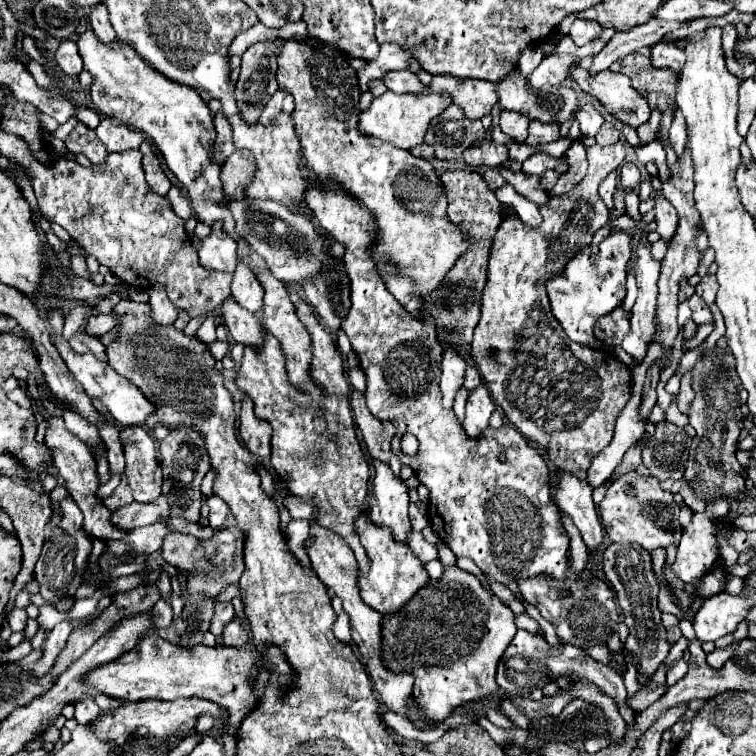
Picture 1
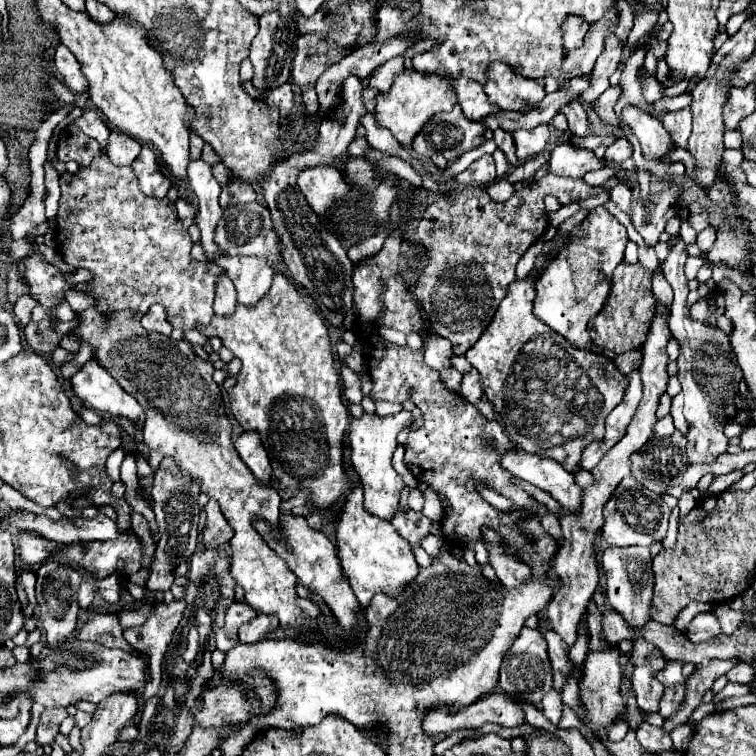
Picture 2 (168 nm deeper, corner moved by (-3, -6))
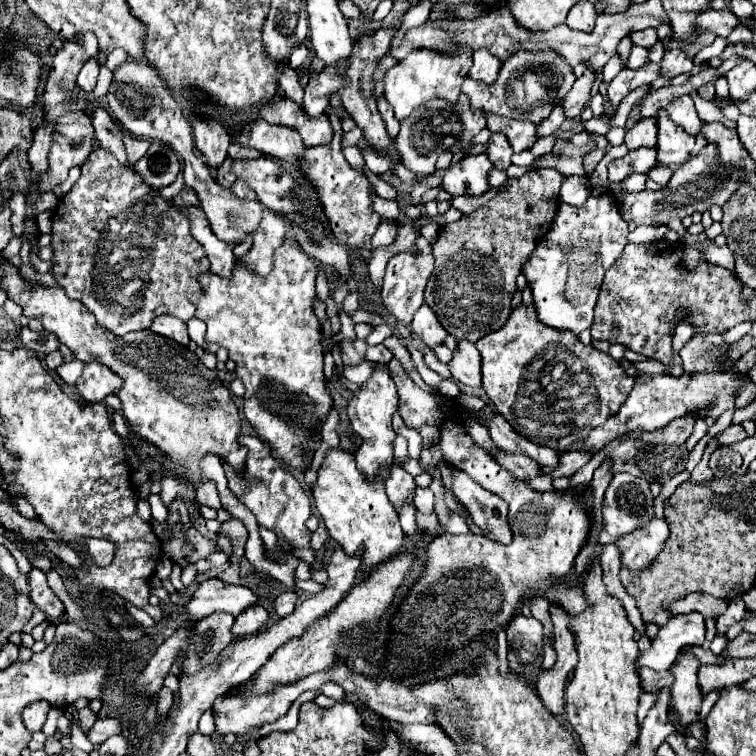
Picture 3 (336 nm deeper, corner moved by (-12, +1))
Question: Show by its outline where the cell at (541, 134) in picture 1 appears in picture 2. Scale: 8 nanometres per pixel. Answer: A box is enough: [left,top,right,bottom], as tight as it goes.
[511,124,551,164]

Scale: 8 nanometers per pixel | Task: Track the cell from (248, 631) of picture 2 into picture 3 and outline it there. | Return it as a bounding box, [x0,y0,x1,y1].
[274,591,300,617]

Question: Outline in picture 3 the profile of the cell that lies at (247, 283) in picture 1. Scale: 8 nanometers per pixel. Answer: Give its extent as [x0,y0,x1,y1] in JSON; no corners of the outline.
[240,211,286,275]

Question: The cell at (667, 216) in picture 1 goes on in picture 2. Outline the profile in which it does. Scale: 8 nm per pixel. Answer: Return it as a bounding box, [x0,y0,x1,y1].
[661,236,743,458]

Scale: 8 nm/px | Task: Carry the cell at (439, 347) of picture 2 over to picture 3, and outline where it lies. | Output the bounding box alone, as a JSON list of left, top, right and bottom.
[412,303,448,347]

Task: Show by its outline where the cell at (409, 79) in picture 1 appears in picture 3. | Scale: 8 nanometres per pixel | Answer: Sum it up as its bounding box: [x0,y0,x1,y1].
[374,55,396,99]

